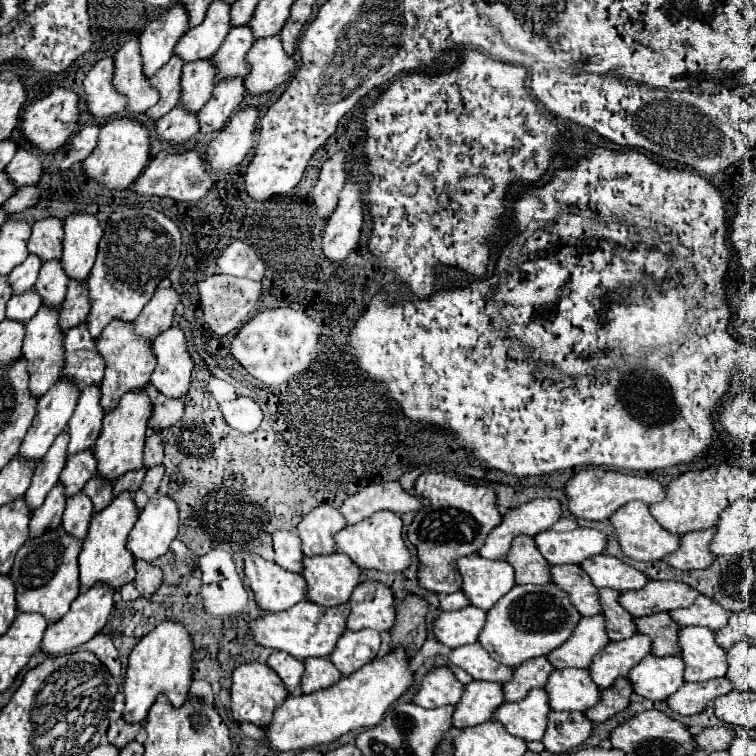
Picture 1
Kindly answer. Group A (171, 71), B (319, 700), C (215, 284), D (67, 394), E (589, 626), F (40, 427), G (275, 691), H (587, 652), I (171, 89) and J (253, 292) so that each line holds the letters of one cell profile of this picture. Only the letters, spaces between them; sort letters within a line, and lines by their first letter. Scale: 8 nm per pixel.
A I
B
C J
D F
E H
G

